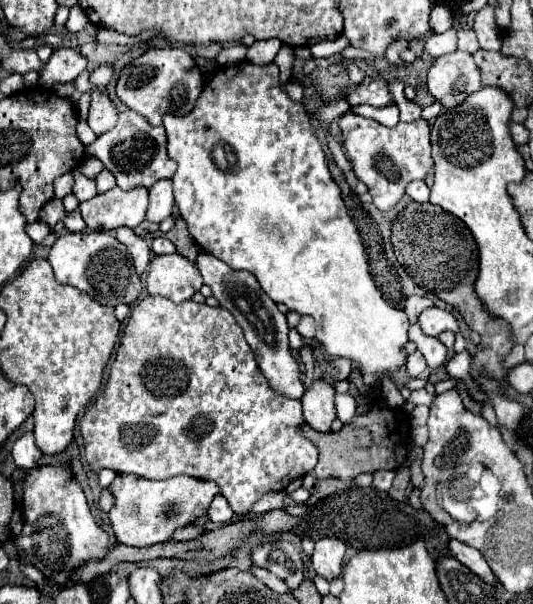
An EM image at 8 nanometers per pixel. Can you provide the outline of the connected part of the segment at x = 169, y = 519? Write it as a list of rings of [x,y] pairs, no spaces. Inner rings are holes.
[[[121,473],[109,489],[115,495],[115,507],[109,511],[113,533],[119,543],[129,547],[147,547],[169,541],[177,527],[189,525],[193,519],[203,517],[213,497],[219,493],[217,483],[191,479],[189,475],[171,477],[167,481],[151,481]]]

